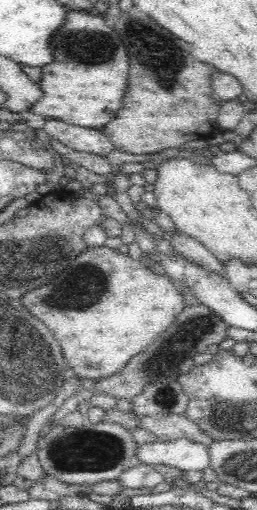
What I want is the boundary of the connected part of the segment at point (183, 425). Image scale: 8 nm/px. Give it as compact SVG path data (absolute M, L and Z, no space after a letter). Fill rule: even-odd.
M139 415L139 426L150 430L158 441L172 442L177 438L185 438L192 442L199 442L204 446L212 444L214 440L211 435L184 415Z

